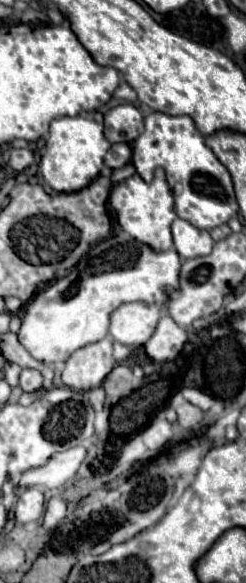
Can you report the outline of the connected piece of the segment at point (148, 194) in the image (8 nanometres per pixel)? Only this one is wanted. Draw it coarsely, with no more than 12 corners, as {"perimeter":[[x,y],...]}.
{"perimeter":[[165,173],[115,185],[109,205],[133,239],[173,247],[177,217]]}

